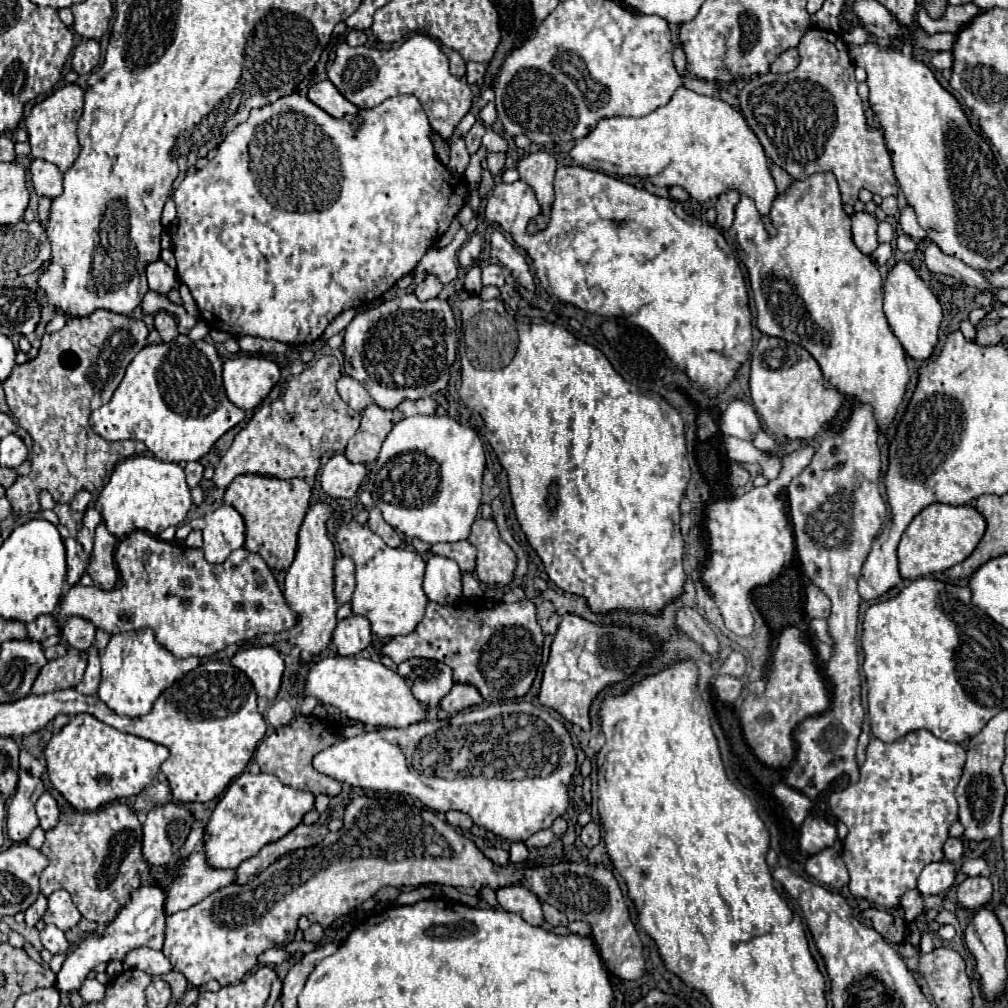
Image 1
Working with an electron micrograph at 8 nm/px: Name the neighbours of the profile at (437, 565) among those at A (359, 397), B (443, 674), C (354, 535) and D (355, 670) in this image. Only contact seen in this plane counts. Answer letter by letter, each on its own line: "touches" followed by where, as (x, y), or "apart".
A: apart
B: apart
C: touches (423, 581)
D: apart

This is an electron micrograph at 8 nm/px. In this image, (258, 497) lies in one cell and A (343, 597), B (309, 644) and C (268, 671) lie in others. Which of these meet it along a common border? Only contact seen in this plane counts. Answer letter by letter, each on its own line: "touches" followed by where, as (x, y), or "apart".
A: apart
B: touches (298, 536)
C: apart

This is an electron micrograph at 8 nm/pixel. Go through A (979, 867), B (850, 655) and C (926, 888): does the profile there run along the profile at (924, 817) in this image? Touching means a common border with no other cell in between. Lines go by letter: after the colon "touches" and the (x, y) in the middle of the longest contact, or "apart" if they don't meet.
A: apart
B: touches (858, 778)
C: touches (931, 863)

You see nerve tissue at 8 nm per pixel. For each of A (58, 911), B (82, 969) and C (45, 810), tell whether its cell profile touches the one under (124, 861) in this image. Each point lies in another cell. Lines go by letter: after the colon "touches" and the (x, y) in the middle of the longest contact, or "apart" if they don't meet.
A: touches (70, 899)
B: touches (126, 904)
C: touches (55, 825)

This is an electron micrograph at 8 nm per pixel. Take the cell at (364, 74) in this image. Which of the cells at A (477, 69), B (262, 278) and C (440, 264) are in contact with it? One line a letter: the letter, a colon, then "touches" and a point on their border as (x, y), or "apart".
A: touches (468, 82)
B: touches (404, 94)
C: apart

